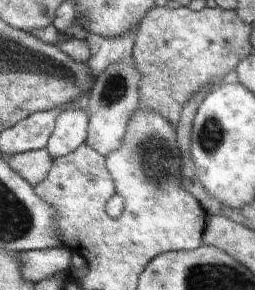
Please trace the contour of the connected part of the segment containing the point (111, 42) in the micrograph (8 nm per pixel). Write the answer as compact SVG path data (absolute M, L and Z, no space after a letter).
M138 25L134 26L130 32L120 34L116 38L104 38L104 36L96 36L96 34L91 33L83 35L88 42L88 46L90 46L90 52L92 52L89 60L86 62L88 68L90 68L92 81L96 81L96 78L110 64L131 58L136 34L138 34Z

